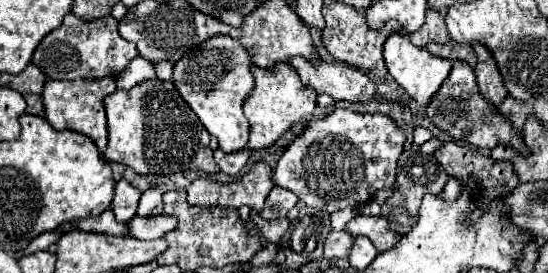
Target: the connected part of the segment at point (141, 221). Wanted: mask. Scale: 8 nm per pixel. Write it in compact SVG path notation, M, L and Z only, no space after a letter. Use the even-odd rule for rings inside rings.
M135 215L129 221L129 235L135 239L159 239L171 233L175 227L177 219L173 215L155 215L155 217Z

